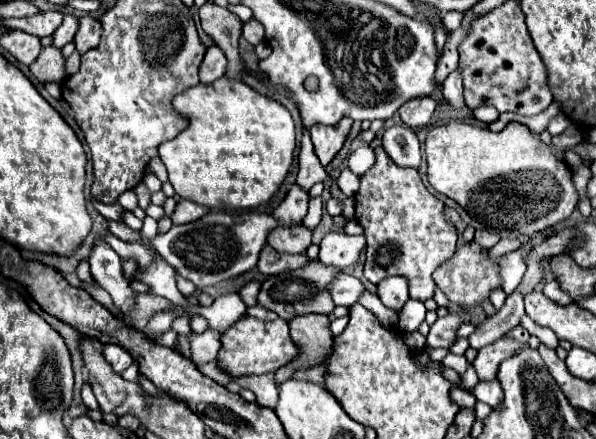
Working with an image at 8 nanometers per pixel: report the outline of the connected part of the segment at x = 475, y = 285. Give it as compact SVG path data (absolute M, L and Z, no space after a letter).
M466 242L452 254L450 260L442 262L434 272L436 286L448 296L452 304L458 304L462 308L474 308L480 306L484 300L488 300L490 292L496 288L502 288L500 278L500 256L492 258L486 248L482 248L476 242Z

